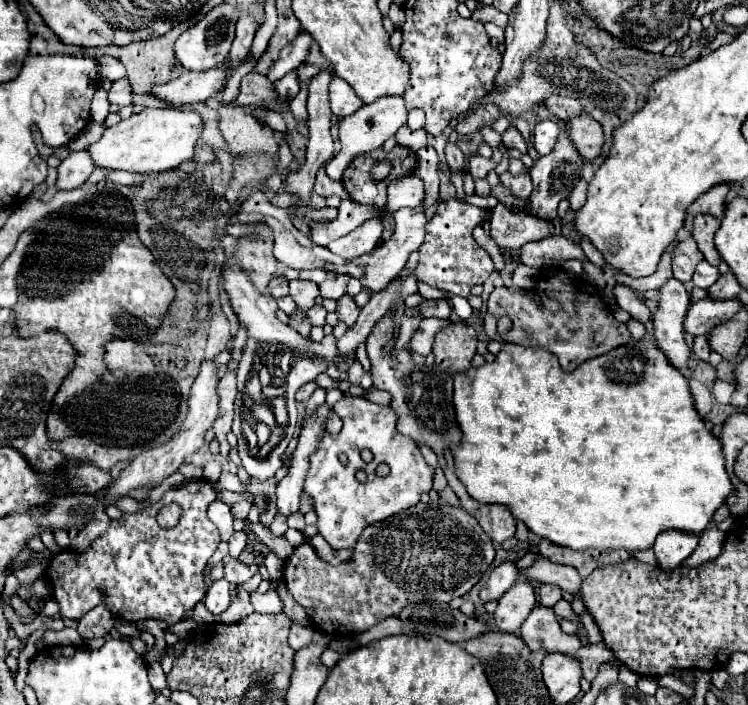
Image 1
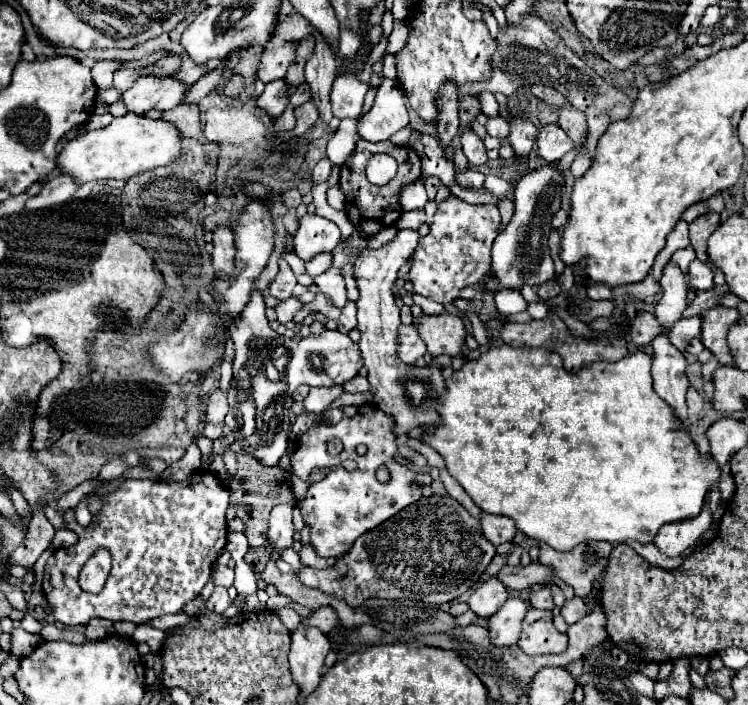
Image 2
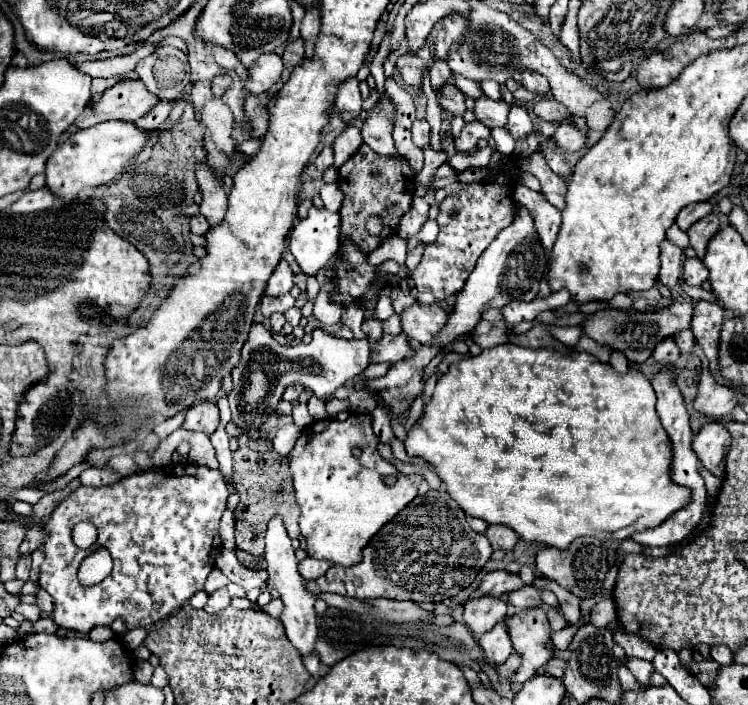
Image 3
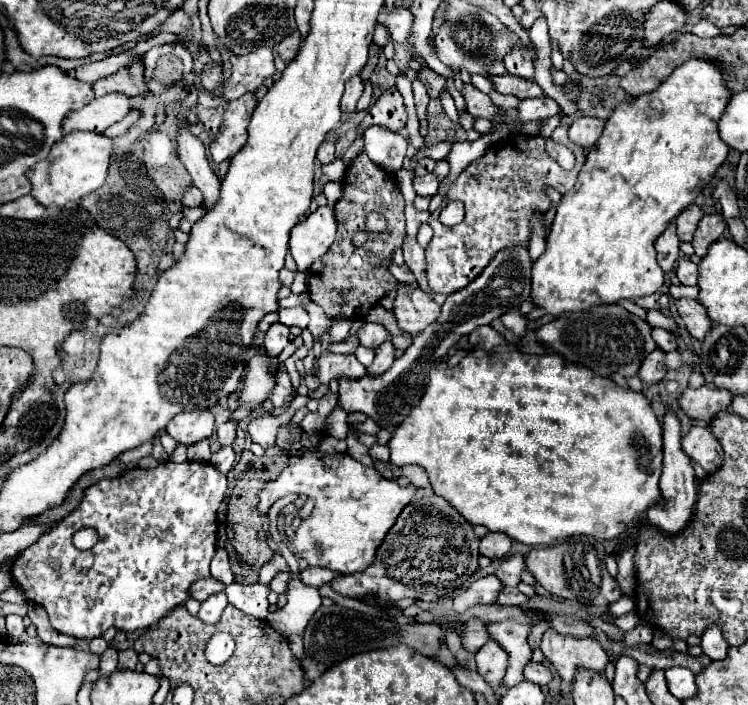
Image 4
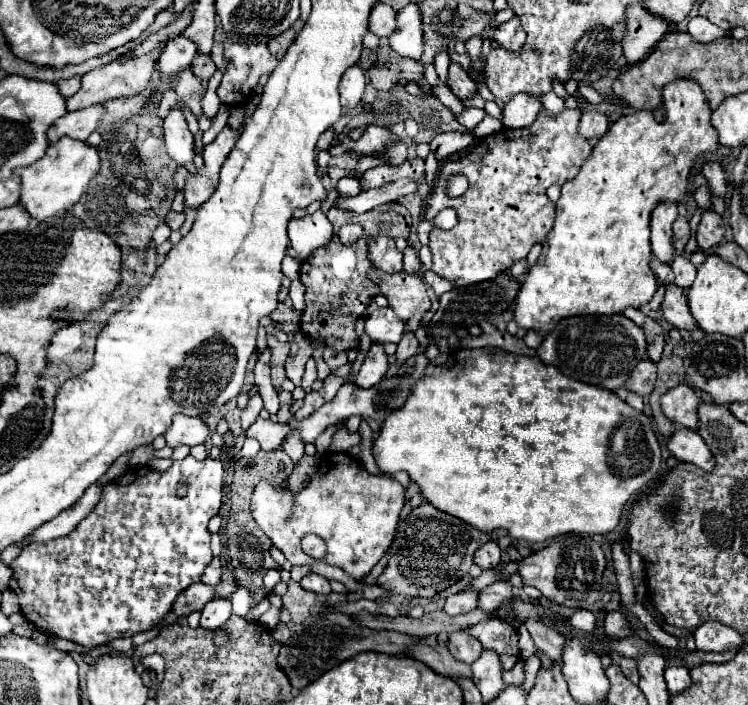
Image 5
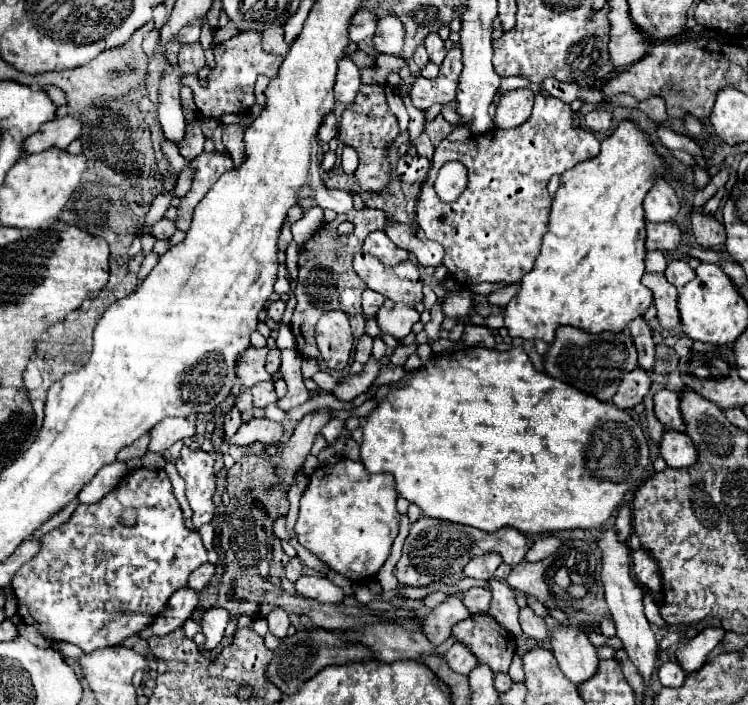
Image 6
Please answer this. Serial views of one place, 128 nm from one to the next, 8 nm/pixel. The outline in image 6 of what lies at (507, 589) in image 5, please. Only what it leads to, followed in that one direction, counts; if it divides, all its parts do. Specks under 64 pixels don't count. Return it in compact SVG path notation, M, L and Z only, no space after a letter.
M470 588L468 592L464 592L462 604L470 610L470 614L486 614L490 598L492 598L490 590L486 590L486 588Z

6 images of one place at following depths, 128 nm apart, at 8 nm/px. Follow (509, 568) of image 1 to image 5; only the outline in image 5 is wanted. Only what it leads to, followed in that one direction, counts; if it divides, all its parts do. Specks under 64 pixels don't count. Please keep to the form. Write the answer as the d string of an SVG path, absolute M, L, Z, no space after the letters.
M466 630L462 632L454 632L450 634L450 642L448 642L448 650L450 654L460 660L460 662L466 662L466 664L472 664L480 658L480 654L484 652L484 648L480 646L480 642L472 636L468 636Z

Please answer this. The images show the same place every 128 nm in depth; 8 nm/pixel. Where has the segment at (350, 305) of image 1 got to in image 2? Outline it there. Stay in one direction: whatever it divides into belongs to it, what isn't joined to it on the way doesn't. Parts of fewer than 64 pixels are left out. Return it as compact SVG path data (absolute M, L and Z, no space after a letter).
M317 293L315 300L305 304L300 312L296 312L296 316L294 316L292 320L294 320L294 322L302 322L306 316L310 316L313 312L323 314L326 318L332 318L332 320L338 320L342 310L338 310L338 308L329 305L324 295Z

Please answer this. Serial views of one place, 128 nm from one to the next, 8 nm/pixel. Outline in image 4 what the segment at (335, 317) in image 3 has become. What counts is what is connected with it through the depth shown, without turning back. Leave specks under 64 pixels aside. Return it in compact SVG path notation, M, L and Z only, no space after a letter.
M308 304L306 306L306 312L310 314L310 324L308 324L308 330L312 332L312 336L314 336L314 340L322 340L322 336L326 334L326 330L332 326L332 318L328 318L326 314L324 314L324 310L320 308L320 306L316 306L316 304Z

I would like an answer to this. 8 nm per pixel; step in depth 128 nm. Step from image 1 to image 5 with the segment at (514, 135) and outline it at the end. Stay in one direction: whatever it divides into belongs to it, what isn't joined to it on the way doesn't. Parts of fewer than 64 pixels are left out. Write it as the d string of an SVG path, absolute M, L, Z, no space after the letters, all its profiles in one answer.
M450 62L450 68L448 68L448 88L460 100L470 98L470 96L476 94L476 86L470 80L468 72L460 64L456 64L456 62Z

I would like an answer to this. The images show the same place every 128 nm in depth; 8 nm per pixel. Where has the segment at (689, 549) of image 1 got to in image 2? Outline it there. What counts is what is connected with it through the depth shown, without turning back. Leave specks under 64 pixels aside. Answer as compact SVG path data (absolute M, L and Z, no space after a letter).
M704 502L702 514L696 516L696 520L680 520L680 524L664 524L660 532L656 534L654 544L658 546L660 552L666 556L680 556L688 546L696 544L702 534L710 528L712 524L712 512L708 508L708 502Z

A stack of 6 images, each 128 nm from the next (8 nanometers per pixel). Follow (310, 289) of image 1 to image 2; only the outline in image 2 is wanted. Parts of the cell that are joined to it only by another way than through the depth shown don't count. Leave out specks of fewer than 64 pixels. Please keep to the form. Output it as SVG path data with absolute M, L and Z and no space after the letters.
M288 298L288 300L284 300L284 302L278 302L278 304L274 306L274 310L276 310L276 320L278 320L280 324L286 324L286 322L292 320L292 316L294 316L300 308L302 308L302 304L300 304L298 298Z

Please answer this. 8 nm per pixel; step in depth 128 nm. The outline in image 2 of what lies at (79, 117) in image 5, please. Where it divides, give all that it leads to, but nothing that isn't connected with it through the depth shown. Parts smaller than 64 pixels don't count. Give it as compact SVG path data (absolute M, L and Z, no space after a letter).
M142 76L132 84L132 88L122 92L122 104L128 112L138 116L144 116L148 110L164 112L176 108L182 102L186 90L188 86L184 86L180 80Z

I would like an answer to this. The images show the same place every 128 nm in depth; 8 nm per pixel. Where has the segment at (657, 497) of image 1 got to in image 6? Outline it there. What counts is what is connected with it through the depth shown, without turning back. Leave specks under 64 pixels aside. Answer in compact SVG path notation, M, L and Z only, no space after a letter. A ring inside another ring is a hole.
M466 348L450 356L434 358L428 364L420 368L420 374L414 374L406 384L396 384L386 398L380 400L380 404L368 414L364 426L362 426L362 444L360 444L360 458L368 472L390 472L394 476L394 488L398 496L406 498L410 504L416 504L424 516L428 518L440 518L458 522L464 526L474 526L484 532L496 532L500 528L516 528L524 534L540 534L540 532L554 532L554 530L572 530L572 528L598 528L602 526L612 512L620 506L624 494L628 488L640 484L644 476L650 470L650 454L648 454L648 442L644 436L644 430L640 428L638 418L630 416L628 412L622 412L614 404L604 404L544 372L538 372L526 352L522 348L510 348L506 352L488 350L488 348ZM604 430L612 438L618 438L622 442L622 454L618 466L606 468L604 474L600 474L602 468L588 468L588 452L592 448L592 436L594 432Z

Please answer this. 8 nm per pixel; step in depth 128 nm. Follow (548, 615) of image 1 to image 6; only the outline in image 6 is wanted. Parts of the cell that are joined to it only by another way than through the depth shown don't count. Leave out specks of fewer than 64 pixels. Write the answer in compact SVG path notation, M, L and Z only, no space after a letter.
M472 614L468 620L462 620L460 624L452 626L452 638L456 642L468 644L468 648L472 648L472 654L478 658L478 662L488 664L492 672L508 672L508 666L514 656L514 636L508 630L504 630L492 616Z

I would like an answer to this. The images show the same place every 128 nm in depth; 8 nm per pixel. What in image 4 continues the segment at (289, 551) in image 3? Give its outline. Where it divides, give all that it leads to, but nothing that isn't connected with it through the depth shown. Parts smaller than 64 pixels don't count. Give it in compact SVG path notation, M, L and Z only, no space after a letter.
M292 578L288 582L286 598L288 598L288 604L282 610L276 610L276 612L268 614L266 620L282 636L292 636L292 634L302 636L308 620L312 618L312 614L322 604L318 588L302 584L300 578Z

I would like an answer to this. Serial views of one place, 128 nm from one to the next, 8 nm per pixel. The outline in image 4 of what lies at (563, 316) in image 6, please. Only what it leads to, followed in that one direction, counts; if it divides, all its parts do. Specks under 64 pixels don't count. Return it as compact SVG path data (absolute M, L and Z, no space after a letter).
M690 58L688 62L684 62L682 66L678 66L662 84L658 90L638 96L634 98L630 104L620 104L614 108L612 116L606 122L606 128L602 132L602 136L596 140L594 148L588 152L586 156L586 164L576 180L576 184L572 186L572 190L568 190L556 210L556 218L552 224L552 230L546 238L546 250L544 254L534 262L532 266L532 292L530 298L532 302L546 310L546 314L550 316L560 316L564 312L578 312L578 310L586 310L590 306L600 306L600 304L616 304L622 298L634 300L634 298L642 298L642 296L650 296L654 292L658 292L664 284L664 272L656 262L656 252L654 252L654 240L656 236L660 236L660 232L666 230L668 222L680 214L684 208L688 208L694 198L702 192L704 186L710 184L714 172L718 170L718 166L726 160L728 156L728 146L720 140L718 136L718 120L728 104L728 100L732 98L732 92L724 86L724 78L722 78L722 70L710 62L710 60L698 60L698 58Z

